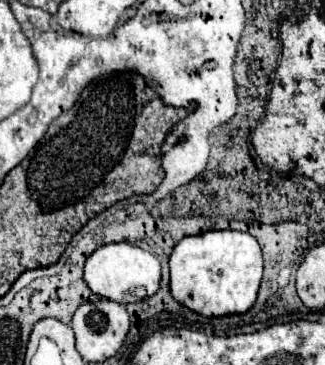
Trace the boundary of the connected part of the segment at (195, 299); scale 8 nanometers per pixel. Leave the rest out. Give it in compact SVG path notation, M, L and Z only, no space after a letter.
M211 230L197 236L185 236L169 258L171 294L189 310L203 316L245 314L253 308L263 278L263 256L259 242L247 232Z

